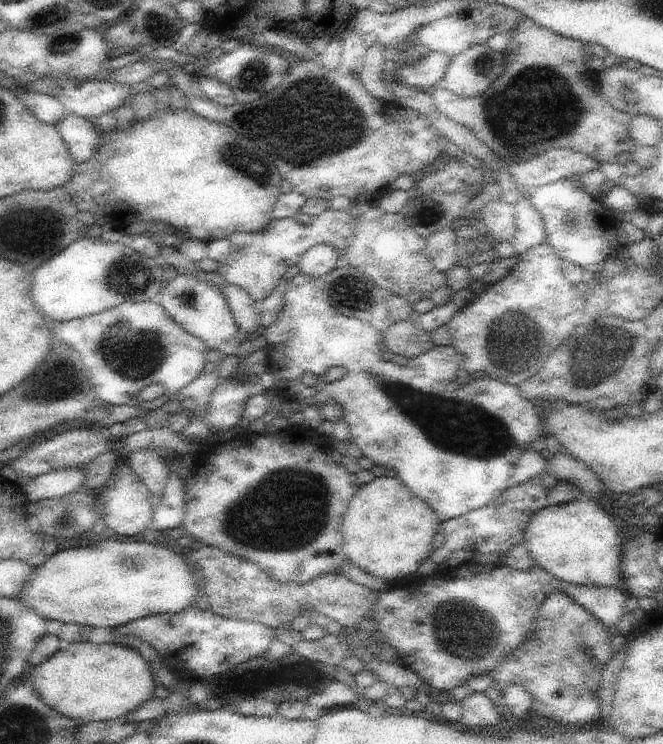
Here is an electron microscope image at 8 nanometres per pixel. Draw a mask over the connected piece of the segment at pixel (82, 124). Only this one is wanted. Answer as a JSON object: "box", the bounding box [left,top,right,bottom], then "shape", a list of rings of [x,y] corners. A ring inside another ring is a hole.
{"box":[57,113,101,164],"shape":[[[67,113],[57,127],[75,164],[94,158],[94,154],[99,150],[101,139],[100,130],[95,122],[78,114]]]}

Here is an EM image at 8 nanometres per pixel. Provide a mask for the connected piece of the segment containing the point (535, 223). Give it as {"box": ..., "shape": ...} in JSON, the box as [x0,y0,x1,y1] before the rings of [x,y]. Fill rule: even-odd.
{"box":[512,196,547,255],"shape":[[[528,196],[520,198],[516,204],[517,230],[512,242],[515,252],[520,255],[547,240],[546,227],[540,213],[534,208]]]}

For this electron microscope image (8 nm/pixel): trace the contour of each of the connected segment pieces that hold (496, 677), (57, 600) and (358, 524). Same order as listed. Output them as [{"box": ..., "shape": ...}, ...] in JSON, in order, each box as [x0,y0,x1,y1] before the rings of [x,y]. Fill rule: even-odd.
[{"box":[492,590,615,724],"shape":[[[554,590],[546,596],[540,616],[538,616],[538,628],[533,637],[524,642],[522,646],[514,648],[500,666],[492,670],[493,682],[502,694],[511,684],[521,684],[532,696],[532,711],[544,714],[550,719],[556,719],[562,724],[585,724],[601,719],[600,683],[602,682],[602,672],[615,652],[611,646],[612,632],[606,624],[600,622],[588,610],[582,608],[580,604],[574,602],[568,594],[561,590]]]},{"box":[16,537,198,629],"shape":[[[140,537],[138,541],[133,538],[132,540],[124,540],[124,542],[118,539],[102,540],[91,546],[74,547],[62,551],[53,550],[51,548],[48,560],[40,566],[36,566],[36,570],[34,570],[34,574],[32,574],[32,580],[24,586],[24,590],[20,592],[20,596],[18,596],[16,600],[20,600],[24,606],[28,606],[30,610],[34,610],[36,614],[40,614],[40,616],[46,618],[46,620],[57,620],[64,624],[79,624],[92,627],[93,629],[96,627],[116,629],[118,626],[124,626],[125,624],[134,622],[134,620],[154,614],[162,614],[164,612],[178,614],[178,612],[186,610],[188,606],[195,604],[196,598],[198,598],[198,584],[196,584],[196,580],[194,580],[194,570],[192,570],[192,566],[188,564],[189,560],[183,557],[184,551],[173,548],[171,544],[158,544],[153,540],[150,540],[150,542],[152,542],[152,544],[142,542],[142,537]]]},{"box":[342,477,442,582],"shape":[[[374,477],[356,492],[350,508],[342,520],[344,552],[348,560],[364,572],[406,582],[418,577],[418,568],[431,556],[432,540],[441,532],[442,522],[438,513],[422,498],[416,496],[399,477]]]}]

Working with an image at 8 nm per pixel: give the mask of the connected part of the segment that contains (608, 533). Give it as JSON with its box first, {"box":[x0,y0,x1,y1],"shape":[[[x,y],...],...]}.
{"box":[524,496,624,587],"shape":[[[580,496],[564,504],[548,505],[528,522],[524,543],[536,565],[561,582],[584,586],[622,587],[624,537],[614,520],[597,503]]]}

